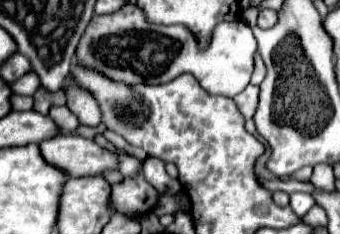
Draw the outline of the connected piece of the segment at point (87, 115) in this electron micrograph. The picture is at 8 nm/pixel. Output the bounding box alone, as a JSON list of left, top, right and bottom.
[65,87,101,127]

